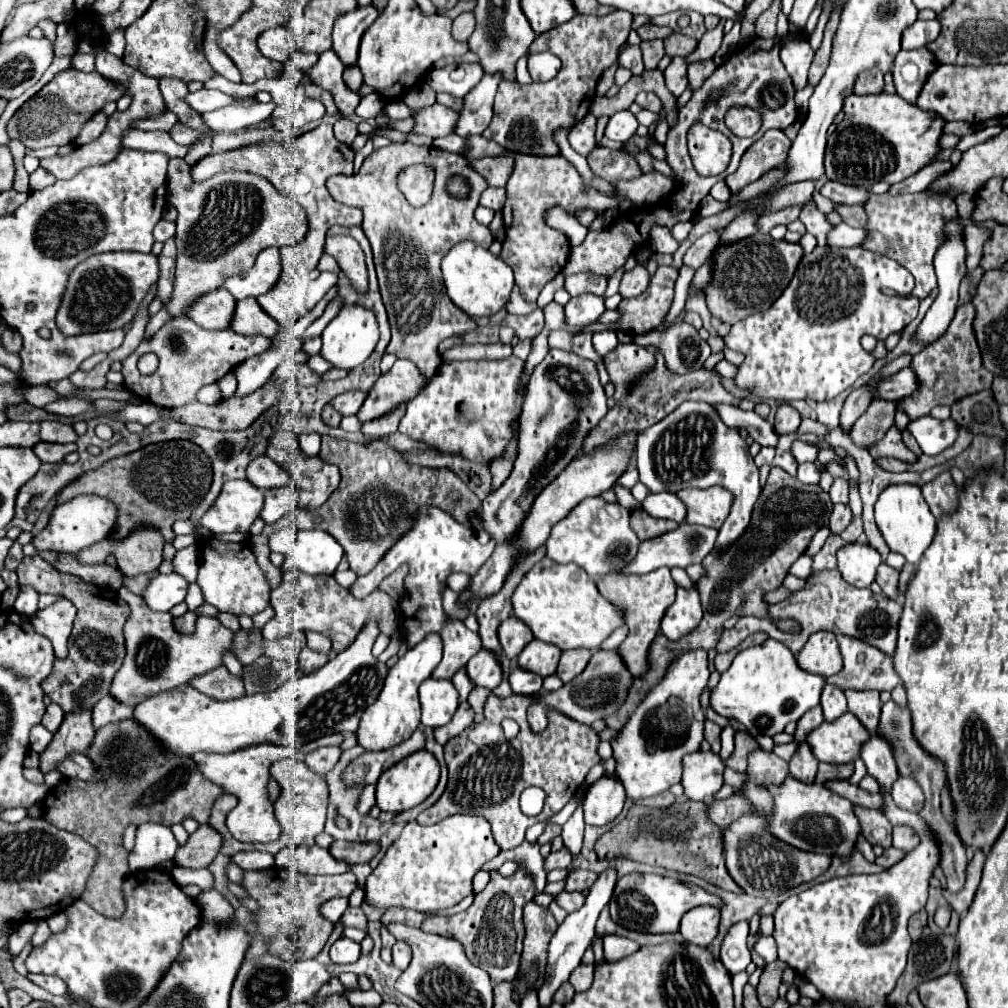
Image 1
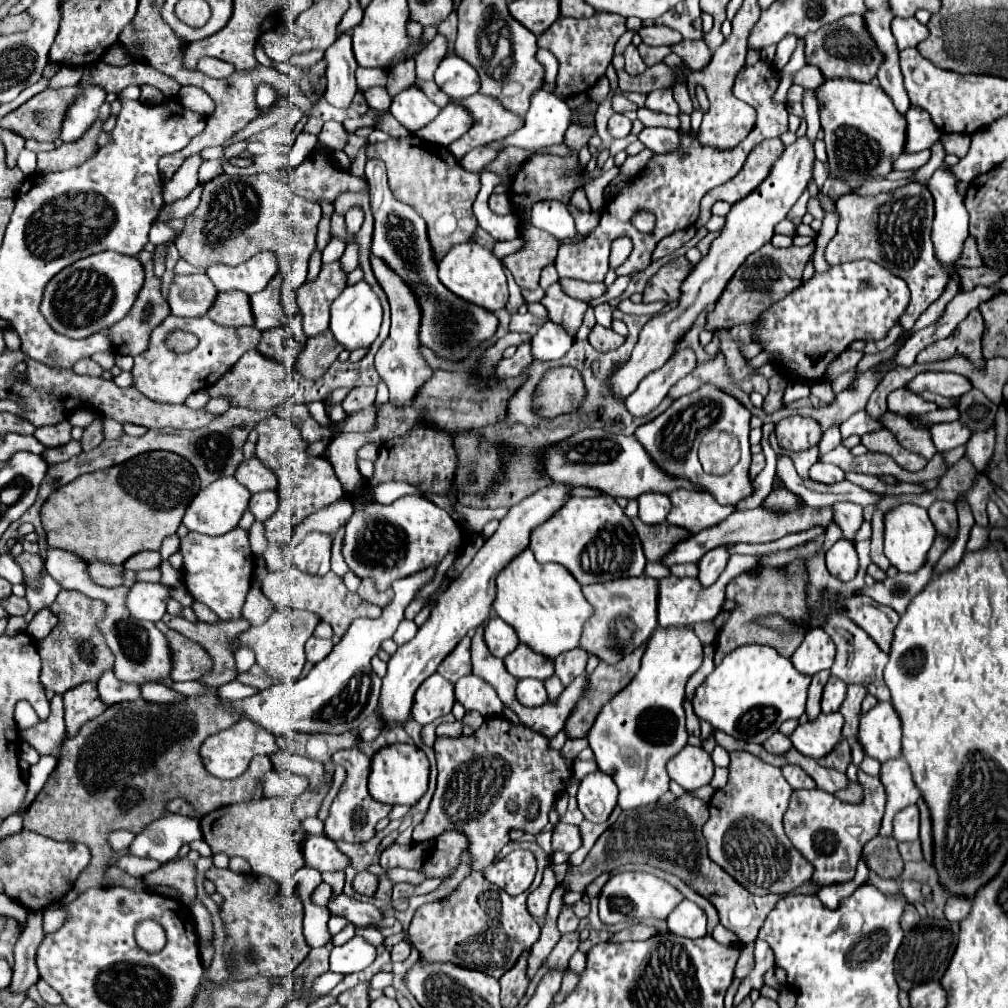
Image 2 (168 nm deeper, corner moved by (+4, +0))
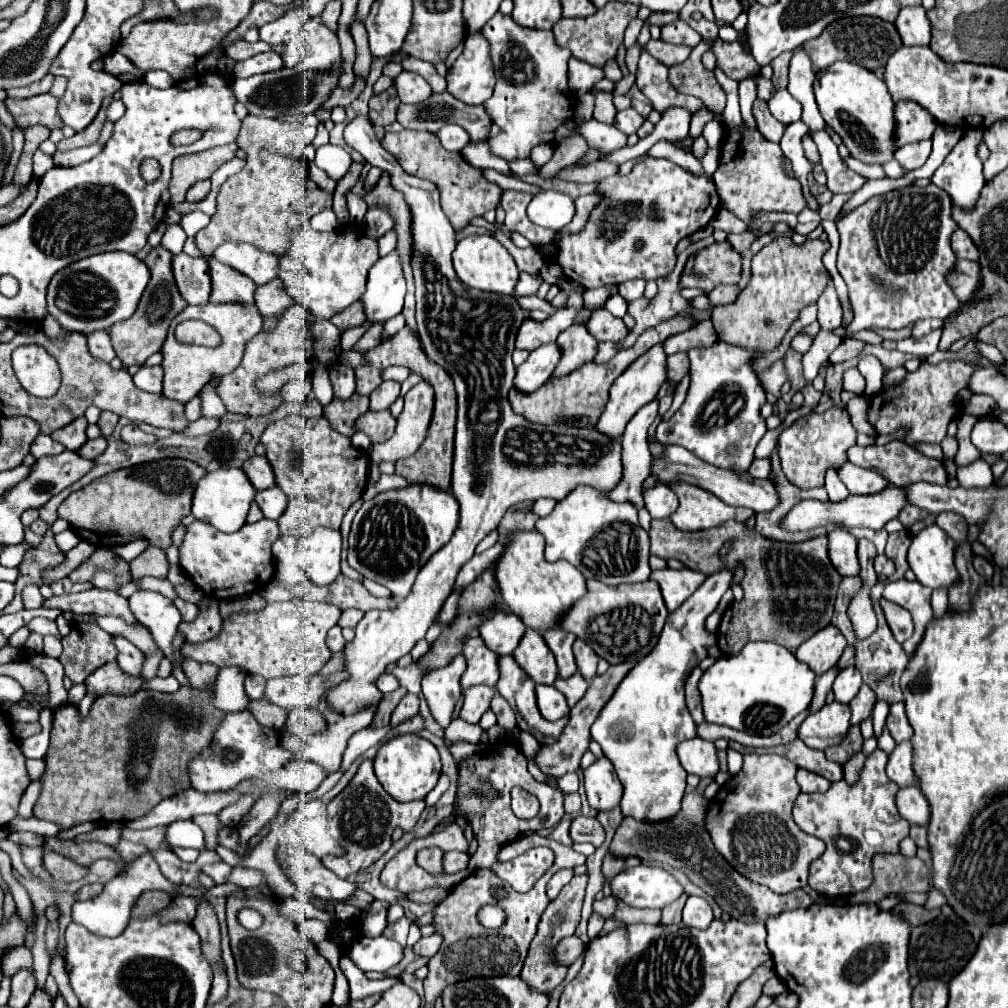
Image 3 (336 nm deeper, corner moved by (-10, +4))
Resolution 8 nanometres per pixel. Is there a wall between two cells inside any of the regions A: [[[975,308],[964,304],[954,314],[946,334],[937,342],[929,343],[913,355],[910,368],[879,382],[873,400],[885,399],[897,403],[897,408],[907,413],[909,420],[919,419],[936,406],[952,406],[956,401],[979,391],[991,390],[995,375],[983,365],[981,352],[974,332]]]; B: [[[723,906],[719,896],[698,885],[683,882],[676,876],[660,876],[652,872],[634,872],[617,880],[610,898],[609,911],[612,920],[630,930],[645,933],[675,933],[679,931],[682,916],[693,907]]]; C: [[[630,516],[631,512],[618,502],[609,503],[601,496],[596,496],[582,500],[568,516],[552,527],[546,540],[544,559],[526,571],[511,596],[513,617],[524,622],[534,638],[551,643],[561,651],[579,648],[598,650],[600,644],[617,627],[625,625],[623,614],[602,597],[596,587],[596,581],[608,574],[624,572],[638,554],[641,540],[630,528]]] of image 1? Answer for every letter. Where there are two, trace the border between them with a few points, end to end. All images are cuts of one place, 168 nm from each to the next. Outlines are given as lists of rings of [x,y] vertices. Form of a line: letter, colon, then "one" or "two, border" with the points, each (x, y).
A: two, border (910, 367), (917, 377), (918, 389), (894, 401)
B: one
C: two, border (545, 556), (556, 562), (577, 564), (595, 581)

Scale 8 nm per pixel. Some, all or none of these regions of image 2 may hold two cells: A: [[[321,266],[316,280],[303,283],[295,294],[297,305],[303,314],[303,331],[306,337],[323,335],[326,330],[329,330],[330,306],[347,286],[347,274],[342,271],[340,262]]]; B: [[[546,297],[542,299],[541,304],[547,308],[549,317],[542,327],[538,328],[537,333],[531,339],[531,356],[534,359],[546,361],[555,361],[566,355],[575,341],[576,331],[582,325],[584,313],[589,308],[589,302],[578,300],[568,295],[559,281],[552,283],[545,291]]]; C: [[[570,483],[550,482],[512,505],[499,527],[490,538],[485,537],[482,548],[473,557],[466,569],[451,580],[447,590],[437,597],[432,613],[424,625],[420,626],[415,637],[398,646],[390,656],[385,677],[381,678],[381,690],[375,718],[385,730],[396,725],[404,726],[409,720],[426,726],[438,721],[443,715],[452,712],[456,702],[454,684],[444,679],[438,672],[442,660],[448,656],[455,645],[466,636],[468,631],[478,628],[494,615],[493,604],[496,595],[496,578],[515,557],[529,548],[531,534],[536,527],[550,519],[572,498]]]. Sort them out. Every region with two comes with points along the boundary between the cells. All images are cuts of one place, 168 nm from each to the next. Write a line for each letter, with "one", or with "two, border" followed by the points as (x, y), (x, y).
A: one
B: two, border (548, 317), (559, 322), (571, 335), (575, 336)
C: two, border (436, 672), (430, 674), (417, 687), (411, 704), (411, 719)

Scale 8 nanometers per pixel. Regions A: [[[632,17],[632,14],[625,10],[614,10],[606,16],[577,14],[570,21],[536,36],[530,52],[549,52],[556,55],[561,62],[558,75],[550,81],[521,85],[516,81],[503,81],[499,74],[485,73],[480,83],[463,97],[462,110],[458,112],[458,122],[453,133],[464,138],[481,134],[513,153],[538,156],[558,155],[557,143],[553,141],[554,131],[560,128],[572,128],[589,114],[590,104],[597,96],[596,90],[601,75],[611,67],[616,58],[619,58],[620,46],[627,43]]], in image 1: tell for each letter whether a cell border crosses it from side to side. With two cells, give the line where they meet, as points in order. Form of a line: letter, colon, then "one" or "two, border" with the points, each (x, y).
A: two, border (503, 81), (497, 86), (492, 101), (492, 116), (489, 123), (480, 133)

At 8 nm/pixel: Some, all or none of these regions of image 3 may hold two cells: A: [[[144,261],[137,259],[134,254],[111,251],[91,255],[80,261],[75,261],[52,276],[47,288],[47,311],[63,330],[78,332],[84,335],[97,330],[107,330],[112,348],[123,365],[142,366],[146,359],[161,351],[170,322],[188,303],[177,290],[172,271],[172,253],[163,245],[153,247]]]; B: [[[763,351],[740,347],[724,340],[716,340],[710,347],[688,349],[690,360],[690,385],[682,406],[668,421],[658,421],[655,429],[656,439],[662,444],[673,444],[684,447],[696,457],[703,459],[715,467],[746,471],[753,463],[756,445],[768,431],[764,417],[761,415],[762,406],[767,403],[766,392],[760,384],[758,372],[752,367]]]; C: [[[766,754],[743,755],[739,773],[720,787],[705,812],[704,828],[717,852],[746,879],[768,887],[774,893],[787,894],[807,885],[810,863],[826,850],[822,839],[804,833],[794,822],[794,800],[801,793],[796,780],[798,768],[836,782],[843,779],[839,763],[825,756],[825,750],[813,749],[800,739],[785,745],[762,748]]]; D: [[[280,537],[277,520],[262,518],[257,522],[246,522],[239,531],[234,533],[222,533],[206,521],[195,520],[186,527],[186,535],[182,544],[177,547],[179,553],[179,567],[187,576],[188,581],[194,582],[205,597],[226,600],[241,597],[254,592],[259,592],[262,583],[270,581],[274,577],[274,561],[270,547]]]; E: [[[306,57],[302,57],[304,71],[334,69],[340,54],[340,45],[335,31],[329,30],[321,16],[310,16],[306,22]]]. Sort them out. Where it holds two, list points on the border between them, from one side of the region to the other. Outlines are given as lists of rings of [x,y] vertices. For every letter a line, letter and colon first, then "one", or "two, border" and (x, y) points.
A: two, border (143, 261), (150, 276), (135, 309), (130, 316), (116, 322), (108, 331)
B: one
C: two, border (766, 754), (777, 753), (783, 755), (799, 767)
D: one
E: one

